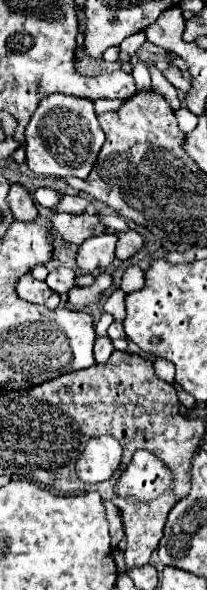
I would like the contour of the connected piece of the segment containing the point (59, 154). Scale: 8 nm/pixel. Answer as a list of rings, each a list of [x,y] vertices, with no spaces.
[[[50,94],[48,98],[42,98],[26,128],[26,164],[36,176],[76,176],[86,180],[102,144],[104,132],[98,124],[94,104],[88,98]]]

